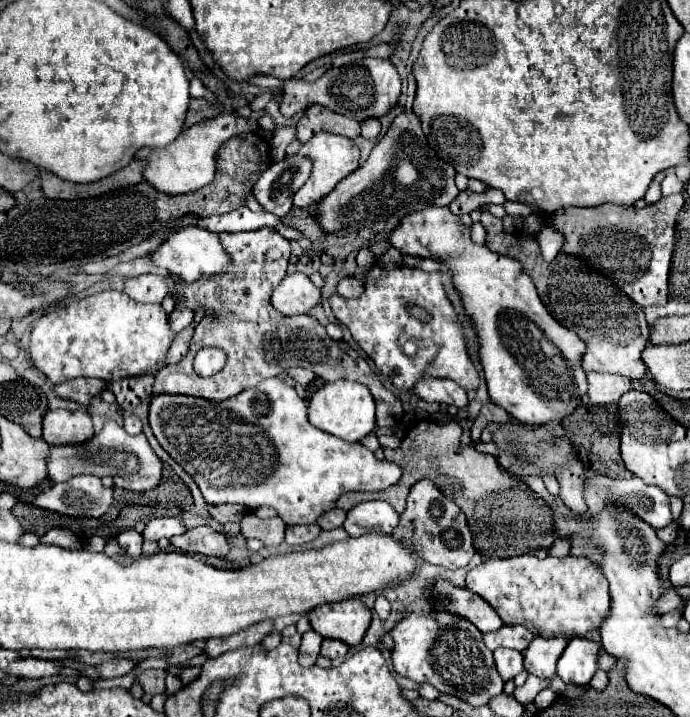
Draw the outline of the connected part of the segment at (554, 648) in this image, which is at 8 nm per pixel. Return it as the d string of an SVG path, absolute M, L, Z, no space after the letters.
M537 635L523 651L525 669L531 675L551 679L555 675L555 663L559 659L559 647L565 647L565 645L567 645L567 639L561 639L561 637L545 639Z

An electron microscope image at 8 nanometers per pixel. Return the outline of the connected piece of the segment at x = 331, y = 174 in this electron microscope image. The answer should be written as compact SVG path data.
M331 133L315 135L309 143L305 143L301 147L301 153L309 153L309 157L313 159L313 173L311 173L309 181L293 197L295 207L315 205L327 193L331 193L341 179L345 179L349 173L353 173L359 167L359 149L357 149L357 145L347 137L339 137L339 135L331 135Z

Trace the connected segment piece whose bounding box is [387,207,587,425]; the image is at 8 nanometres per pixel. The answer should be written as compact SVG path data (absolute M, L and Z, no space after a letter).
M425 207L411 215L405 215L399 225L389 233L387 241L401 251L401 255L413 255L423 259L439 259L453 273L453 285L463 301L465 313L469 315L473 329L477 333L479 361L483 365L489 397L495 405L503 407L517 421L527 425L543 425L549 421L563 421L569 417L581 397L587 391L585 371L581 369L581 357L585 353L585 343L577 337L575 331L563 327L553 319L547 307L541 303L533 279L523 273L521 263L507 255L499 255L485 245L477 245L471 239L471 229L465 227L459 215L451 213L449 207Z

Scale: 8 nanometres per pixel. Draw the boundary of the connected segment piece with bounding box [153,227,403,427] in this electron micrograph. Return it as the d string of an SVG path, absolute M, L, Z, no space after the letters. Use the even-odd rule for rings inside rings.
M263 227L245 233L221 233L219 241L225 253L231 257L231 265L217 275L201 277L195 283L185 283L177 275L169 273L167 279L175 281L169 297L179 307L189 307L191 311L203 309L203 319L193 331L189 353L171 367L161 369L155 375L153 393L177 393L193 395L211 401L223 401L239 391L257 387L261 381L275 377L289 367L311 369L323 381L351 379L363 383L377 405L377 425L393 427L403 419L401 401L383 387L377 373L371 371L367 361L359 357L347 343L333 341L325 327L311 315L291 315L285 317L271 305L273 289L287 275L287 265L291 257L289 239L281 237L277 231ZM199 347L221 347L227 353L227 365L217 375L205 379L193 371L193 359Z

